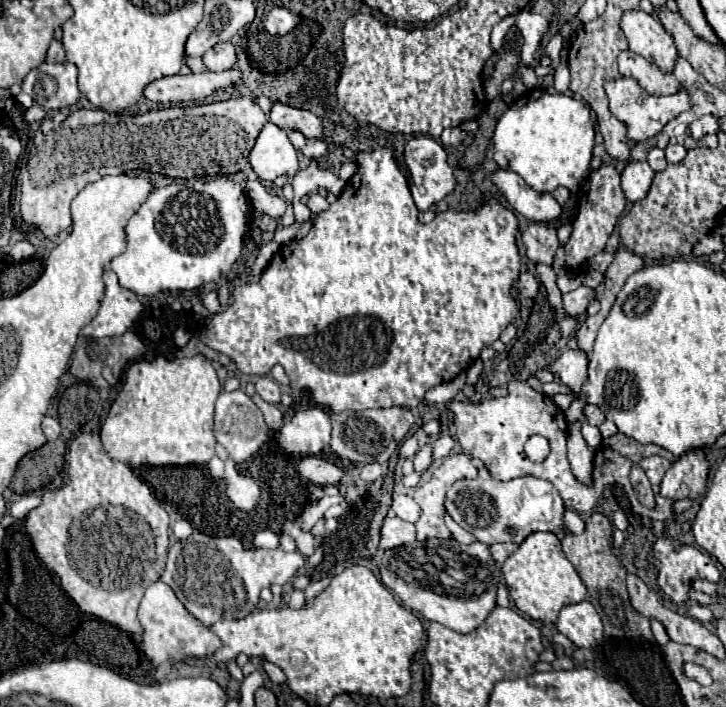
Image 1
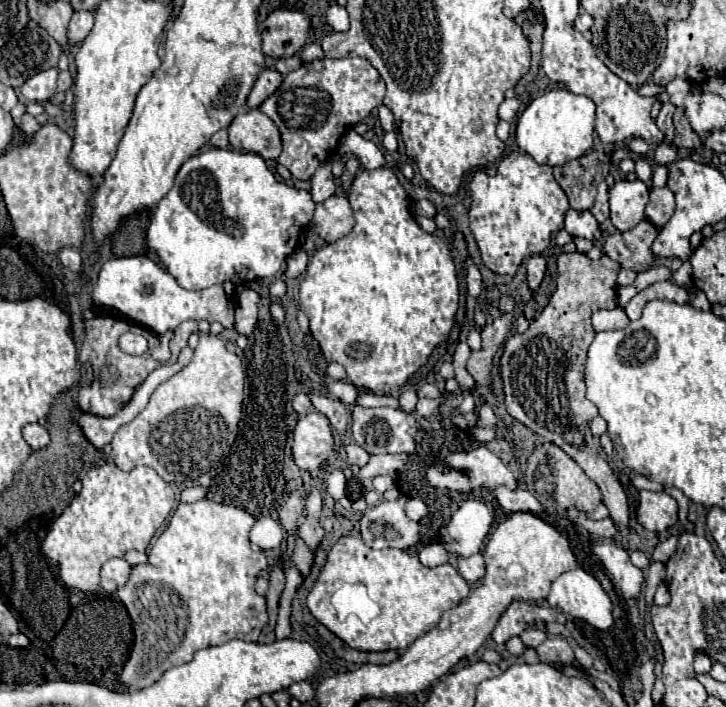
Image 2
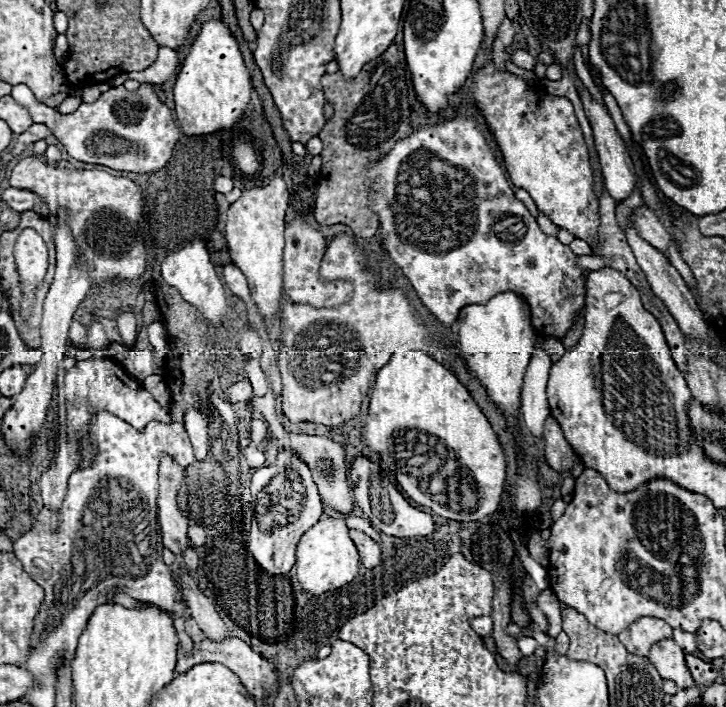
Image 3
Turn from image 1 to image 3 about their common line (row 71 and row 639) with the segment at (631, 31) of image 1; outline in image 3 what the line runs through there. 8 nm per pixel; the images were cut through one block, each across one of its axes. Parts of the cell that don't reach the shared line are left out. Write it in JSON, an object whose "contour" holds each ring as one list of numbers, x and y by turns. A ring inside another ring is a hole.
{"contour":[[672,638,656,642,650,648,648,660,654,664,654,668,660,672,664,680,674,680,680,688,690,688,694,684,684,662,684,652]]}

